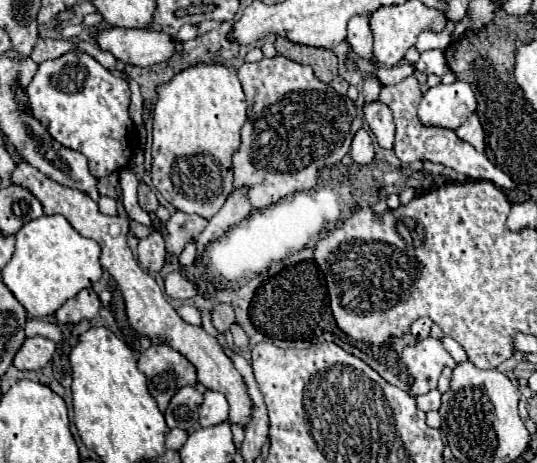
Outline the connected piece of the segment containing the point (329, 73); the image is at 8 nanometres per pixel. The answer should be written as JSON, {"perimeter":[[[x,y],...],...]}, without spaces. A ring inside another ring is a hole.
{"perimeter":[[[276,37],[276,51],[280,55],[288,55],[290,59],[296,59],[298,63],[310,65],[314,69],[314,75],[324,83],[330,83],[338,75],[336,55],[332,53],[332,49],[298,45],[298,43],[292,43],[290,39]]]}

